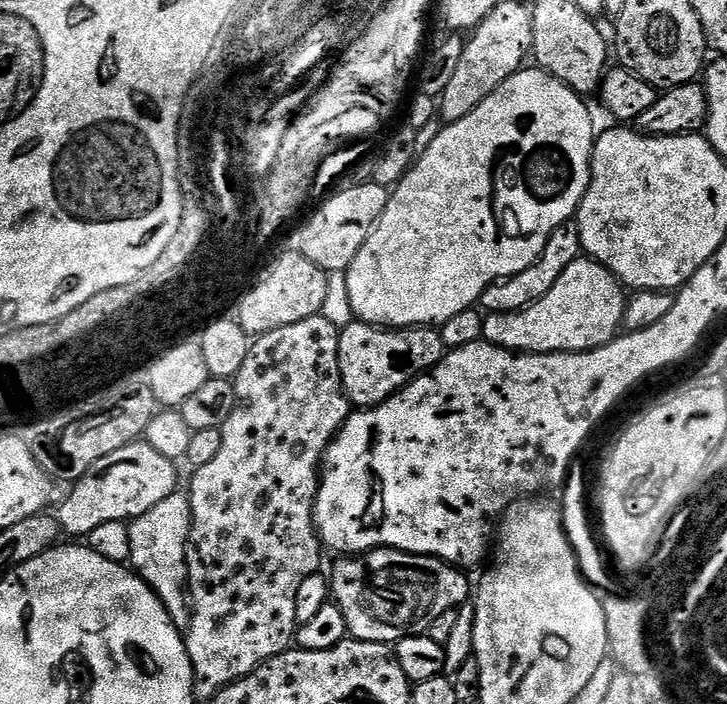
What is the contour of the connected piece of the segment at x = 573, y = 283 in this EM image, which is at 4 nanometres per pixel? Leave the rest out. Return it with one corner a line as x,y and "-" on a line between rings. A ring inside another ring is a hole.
591,258
570,262
550,294
521,312
484,316
483,339
512,352
588,352
615,340
624,323
626,292
609,268

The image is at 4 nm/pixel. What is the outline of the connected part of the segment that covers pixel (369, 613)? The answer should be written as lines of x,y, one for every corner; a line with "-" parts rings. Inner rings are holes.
374,548
360,555
340,558
330,571
330,596
346,618
348,636
375,644
395,645
404,636
427,633
430,622
446,610
457,609
469,603
470,588
463,571
457,565
439,560
437,556
414,556
411,552
398,552
395,548

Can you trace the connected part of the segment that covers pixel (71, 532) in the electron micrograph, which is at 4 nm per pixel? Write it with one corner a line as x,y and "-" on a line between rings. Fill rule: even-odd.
143,440
122,446
122,450
114,450
114,454
106,454
106,458
98,458
98,462
71,485
72,493
60,504
61,533
68,538
86,538
90,530
102,526
102,522
138,519
177,489
176,468
175,461
162,456

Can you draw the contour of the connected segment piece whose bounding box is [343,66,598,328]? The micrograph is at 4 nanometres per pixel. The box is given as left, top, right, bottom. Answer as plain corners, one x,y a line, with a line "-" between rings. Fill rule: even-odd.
525,66
515,72
494,94
486,97
466,118
453,124
445,123
444,129
428,144
428,149
417,155
408,173
400,183
391,189
388,205
380,215
372,233
366,238
362,250
354,258
346,275
344,284
348,287
348,304
357,321
374,324
381,328
414,328
417,326
439,326
445,324
454,314
462,314
462,310
473,307
481,294
496,280
504,280
507,276
526,270
542,254
550,234
558,230
558,226
569,223
580,208
582,198
590,186
592,177
592,147
596,145
598,128
592,125
592,116
583,104
581,93
575,92
558,78
554,78
539,66

